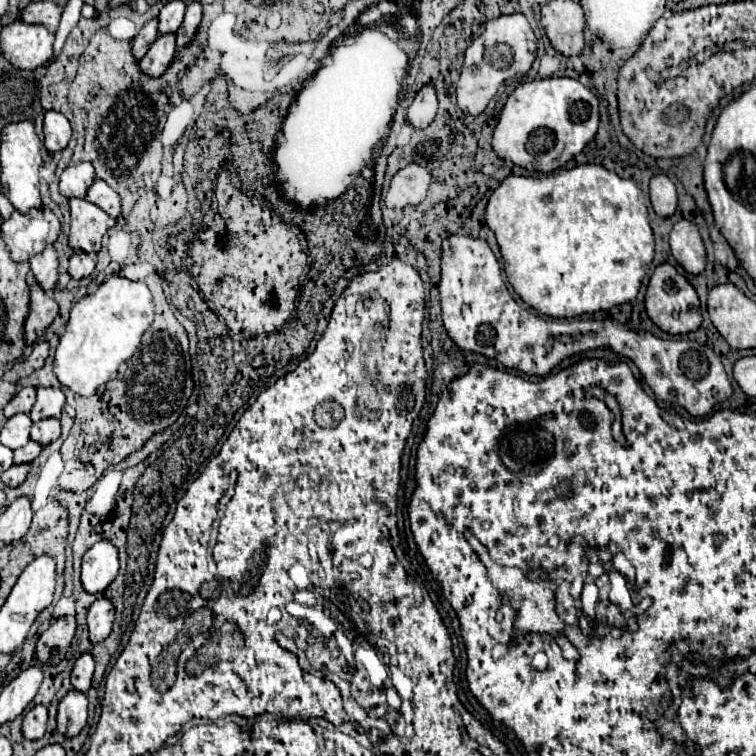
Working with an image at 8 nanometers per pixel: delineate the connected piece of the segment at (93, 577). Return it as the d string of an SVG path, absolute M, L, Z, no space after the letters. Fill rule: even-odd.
M110 541L94 543L82 559L82 585L88 593L102 593L118 575L118 549Z

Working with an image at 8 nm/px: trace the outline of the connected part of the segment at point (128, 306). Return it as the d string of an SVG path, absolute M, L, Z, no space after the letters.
M110 277L72 307L66 333L60 337L54 355L54 373L58 381L82 397L94 395L96 389L116 377L118 367L134 355L152 321L154 303L148 287L142 281Z

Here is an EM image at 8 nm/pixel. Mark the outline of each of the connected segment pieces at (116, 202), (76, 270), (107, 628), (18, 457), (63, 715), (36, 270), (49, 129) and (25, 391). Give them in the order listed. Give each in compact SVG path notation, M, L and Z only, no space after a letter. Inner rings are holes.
M96 179L94 185L88 189L88 201L98 205L102 211L106 211L110 217L120 217L122 207L120 207L120 197L114 189L110 189L102 179Z
M76 251L72 257L70 257L70 267L68 267L68 273L72 275L72 279L82 279L82 277L88 277L96 267L96 261L94 261L94 255L88 255L84 251Z
M102 597L90 605L90 609L88 609L88 631L90 631L92 643L100 643L110 635L112 623L114 623L114 613L116 613L114 605L106 597Z
M28 441L28 445L24 445L24 447L20 447L20 449L14 451L14 463L16 463L16 465L32 463L32 461L40 455L40 451L42 451L42 447L40 447L38 443Z
M76 689L68 691L58 705L58 731L66 737L78 735L88 717L88 697Z
M48 245L42 253L30 259L30 269L38 281L38 285L50 293L58 281L58 255L52 245Z
M46 111L44 115L44 145L50 153L66 149L72 137L68 119L58 111Z
M22 387L16 393L16 397L4 407L4 417L8 419L8 417L12 417L16 413L26 413L28 415L34 403L36 403L36 389L34 387Z

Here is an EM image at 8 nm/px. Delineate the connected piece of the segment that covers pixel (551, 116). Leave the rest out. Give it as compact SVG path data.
M546 77L514 89L502 107L492 149L500 159L512 161L528 173L550 173L586 147L596 135L598 123L598 99L590 89L570 77Z

